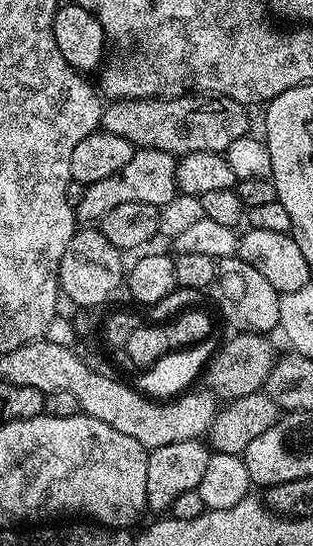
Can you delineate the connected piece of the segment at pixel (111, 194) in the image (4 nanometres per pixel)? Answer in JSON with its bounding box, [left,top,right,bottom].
[74,147,178,224]

